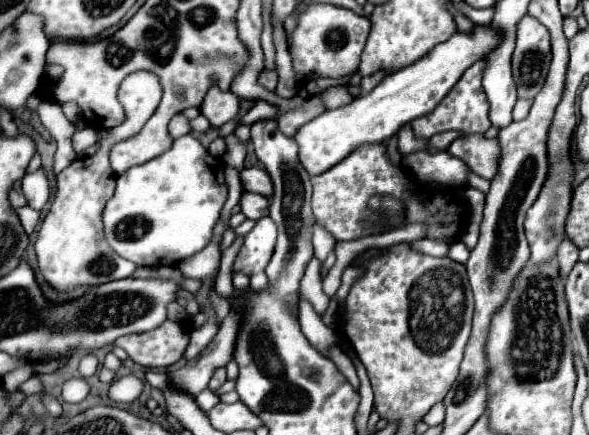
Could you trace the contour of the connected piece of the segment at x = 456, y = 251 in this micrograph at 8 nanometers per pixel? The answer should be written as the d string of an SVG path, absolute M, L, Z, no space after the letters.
M457 241L452 244L448 253L448 257L453 261L461 264L465 264L470 256L470 250L462 243L462 241Z

